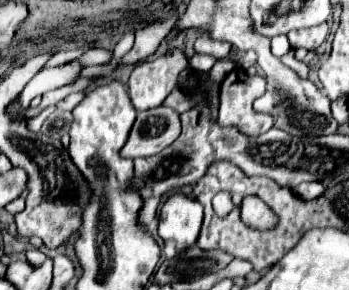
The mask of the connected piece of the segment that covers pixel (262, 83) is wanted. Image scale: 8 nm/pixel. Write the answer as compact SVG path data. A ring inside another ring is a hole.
M234 70L226 76L226 80L220 86L220 106L218 110L218 122L222 126L236 125L242 133L249 137L257 137L274 126L275 119L272 114L266 112L256 112L252 108L254 100L260 98L266 92L266 79L255 75L254 78L246 76L242 70Z

